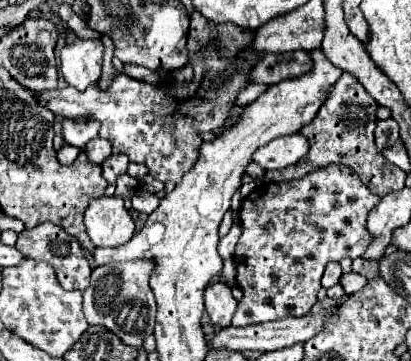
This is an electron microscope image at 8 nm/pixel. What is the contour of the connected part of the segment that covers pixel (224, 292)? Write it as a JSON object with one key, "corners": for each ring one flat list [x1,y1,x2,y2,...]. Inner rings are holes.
{"corners":[[215,282,205,290,205,310,215,326,231,326,231,318,237,310,237,300,231,296,231,288,223,282]]}

